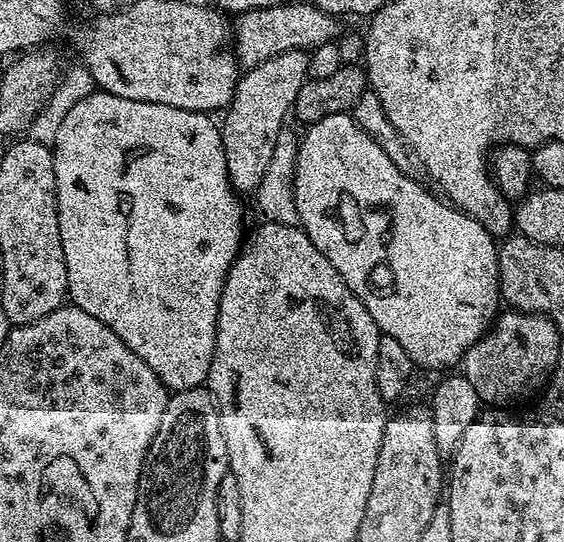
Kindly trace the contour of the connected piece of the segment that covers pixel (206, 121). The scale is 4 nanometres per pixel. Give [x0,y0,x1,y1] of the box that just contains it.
[53,92,245,392]

